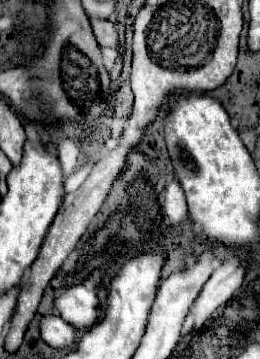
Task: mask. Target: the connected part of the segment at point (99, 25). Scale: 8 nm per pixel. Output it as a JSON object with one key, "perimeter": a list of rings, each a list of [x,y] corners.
{"perimeter":[[[90,18],[94,36],[98,40],[100,46],[110,46],[110,48],[118,48],[118,32],[114,28],[114,24],[110,20],[100,20],[100,18]]]}

